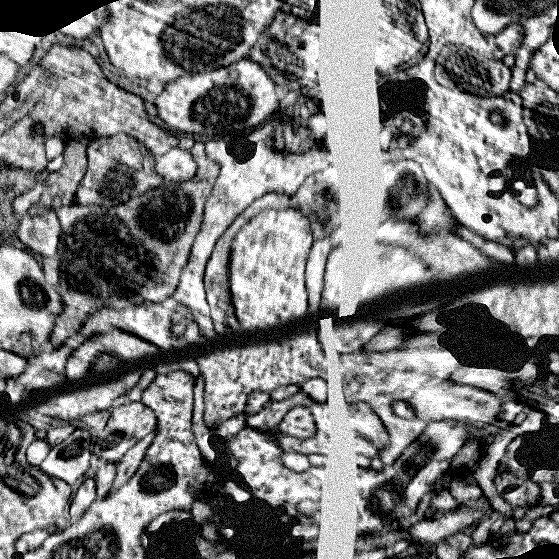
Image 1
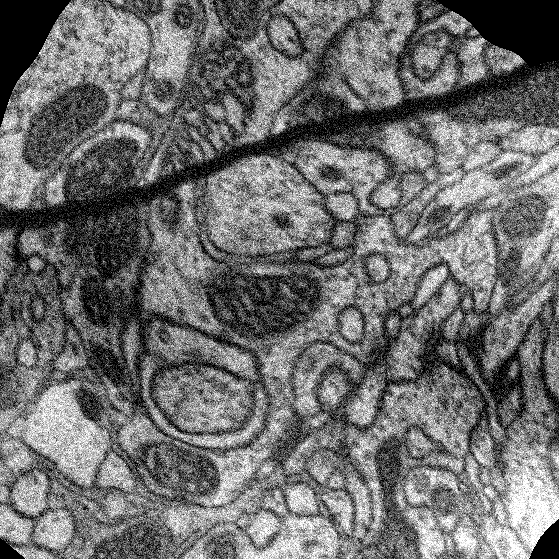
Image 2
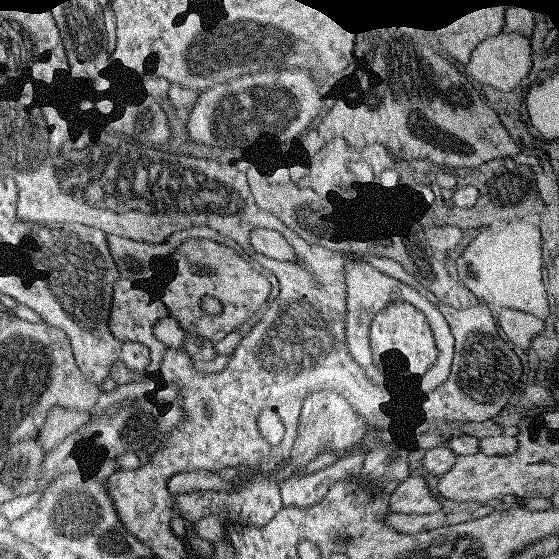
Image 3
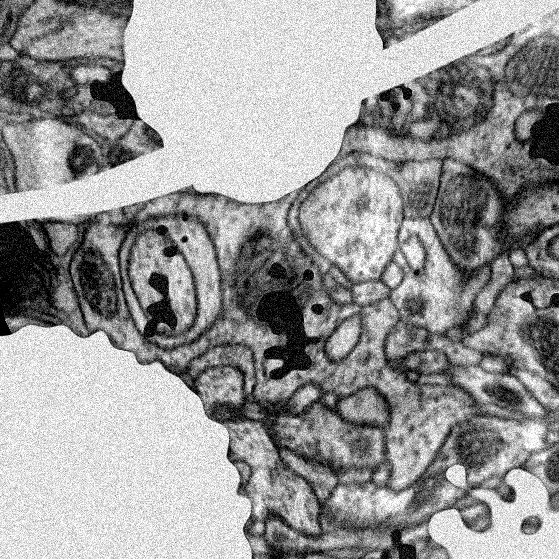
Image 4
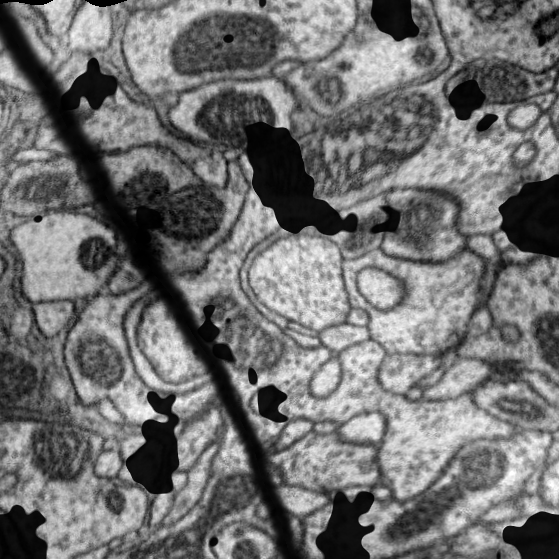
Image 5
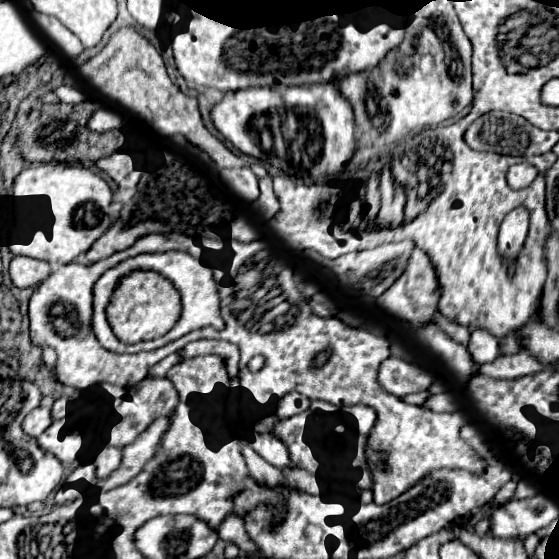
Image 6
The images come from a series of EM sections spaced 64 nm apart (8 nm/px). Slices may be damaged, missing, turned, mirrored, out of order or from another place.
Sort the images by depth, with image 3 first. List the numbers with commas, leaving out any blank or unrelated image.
3, 2, 4, 5, 6, 1

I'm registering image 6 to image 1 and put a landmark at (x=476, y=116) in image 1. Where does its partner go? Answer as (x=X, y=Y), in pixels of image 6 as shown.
(x=499, y=173)

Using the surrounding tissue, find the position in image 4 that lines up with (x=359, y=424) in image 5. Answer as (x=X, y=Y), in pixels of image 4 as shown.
(x=367, y=396)

